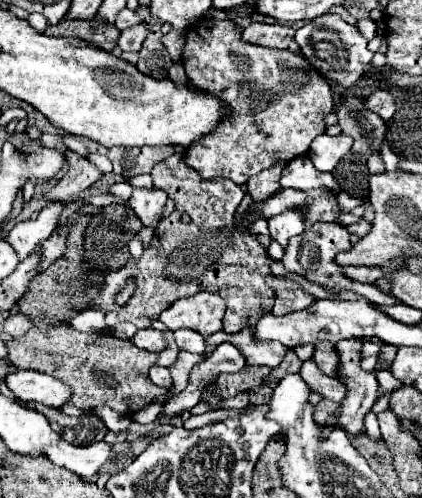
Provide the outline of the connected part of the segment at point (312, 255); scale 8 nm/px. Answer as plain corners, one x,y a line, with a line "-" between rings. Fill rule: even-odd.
314,223
308,231
304,231
302,235
296,235
290,239
288,247
284,249
284,257
282,257
282,265
286,269
290,269
292,273
298,273
302,277
306,277
308,281
314,281
316,285
324,285
326,289
330,289
330,293
340,293
340,291
354,291
362,297
366,297
370,303
374,305
398,305
400,301
388,293
384,293
380,287
376,285
358,285
350,279
346,279
346,275
342,273
342,267
336,261
336,255
340,251
348,251
350,245
350,233
336,223

